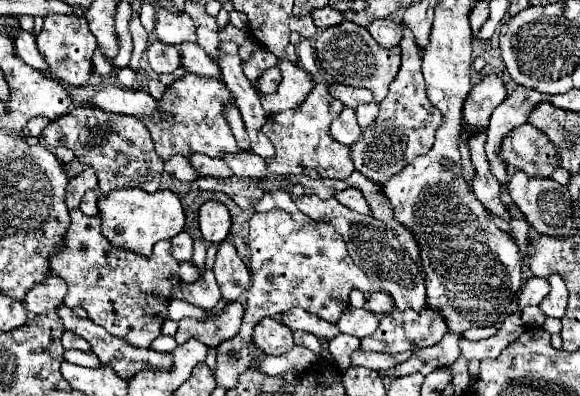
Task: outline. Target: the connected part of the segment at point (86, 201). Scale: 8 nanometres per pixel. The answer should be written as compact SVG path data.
M87 191L85 195L83 195L83 201L81 201L81 207L79 207L85 215L89 215L89 217L93 217L93 215L97 215L99 213L99 209L97 209L97 195L93 193L93 191Z

